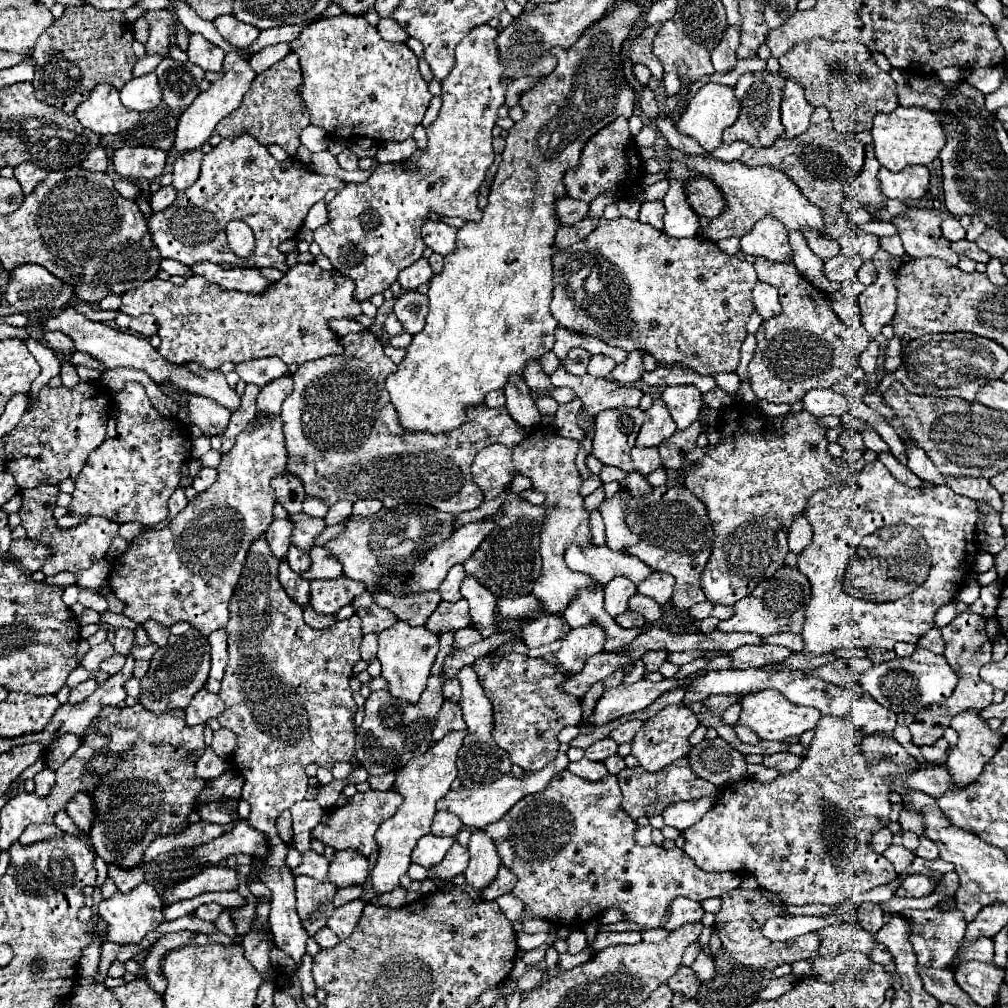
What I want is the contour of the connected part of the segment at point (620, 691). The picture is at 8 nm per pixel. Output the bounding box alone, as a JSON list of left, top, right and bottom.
[582,678,680,726]

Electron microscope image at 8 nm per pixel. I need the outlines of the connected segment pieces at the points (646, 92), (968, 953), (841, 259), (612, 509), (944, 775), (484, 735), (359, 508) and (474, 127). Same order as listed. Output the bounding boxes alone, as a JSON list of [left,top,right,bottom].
[[640,88,660,118],[949,938,994,971],[824,254,862,284],[598,488,640,552],[908,766,950,798],[458,666,512,790],[352,498,382,518],[314,24,508,302]]

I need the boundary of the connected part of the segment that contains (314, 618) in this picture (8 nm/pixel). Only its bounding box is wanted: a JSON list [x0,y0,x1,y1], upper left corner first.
[304,606,336,628]

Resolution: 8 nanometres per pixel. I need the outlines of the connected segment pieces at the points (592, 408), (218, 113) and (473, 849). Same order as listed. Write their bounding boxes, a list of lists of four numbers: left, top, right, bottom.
[[550,366,642,476],[172,52,256,154],[464,830,502,890]]

